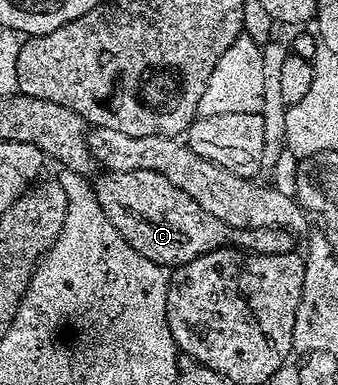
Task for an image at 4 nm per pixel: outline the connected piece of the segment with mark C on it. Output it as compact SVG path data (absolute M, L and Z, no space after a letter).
M103 172L100 175L95 184L93 183L93 191L97 204L101 206L101 212L105 212L109 224L113 224L113 228L117 228L117 232L121 232L123 239L134 250L141 252L141 256L145 256L145 260L153 260L153 264L158 266L164 268L183 266L189 260L197 260L197 256L201 256L205 252L219 250L226 245L240 250L249 250L252 254L290 254L296 249L296 235L289 230L281 228L231 229L221 220L217 220L217 216L205 212L205 208L201 208L201 204L197 204L197 200L185 196L185 192L181 192L181 188L173 188L173 184L169 184L169 180L165 180L163 176L157 176L155 172L121 172L120 174Z

